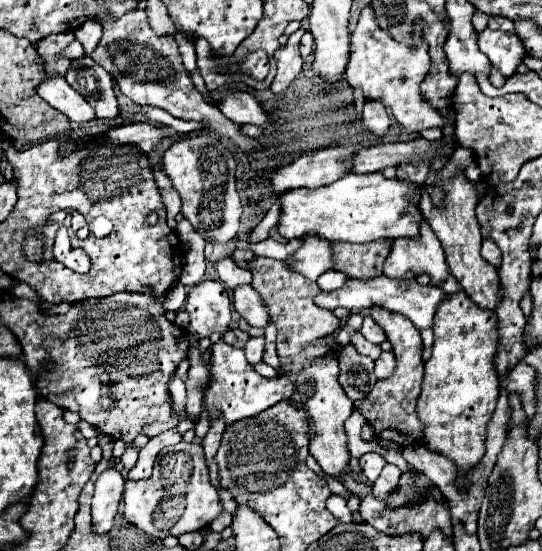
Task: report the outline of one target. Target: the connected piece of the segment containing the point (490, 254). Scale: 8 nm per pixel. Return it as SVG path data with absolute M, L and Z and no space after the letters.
M483 238L481 256L483 256L489 264L493 264L495 268L499 268L499 266L501 266L501 250L499 250L499 248L497 248L497 244L495 244L493 240L489 240L489 238Z

